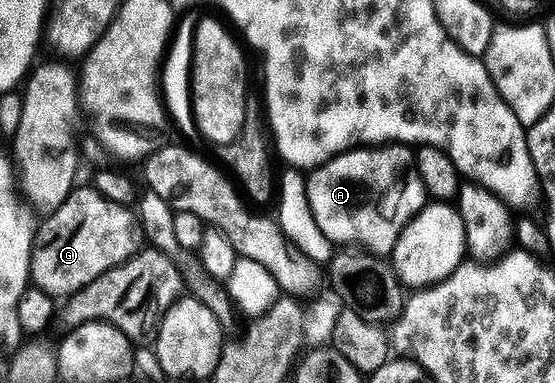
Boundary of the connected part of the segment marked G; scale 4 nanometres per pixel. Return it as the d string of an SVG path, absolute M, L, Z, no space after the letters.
M77 185L36 228L36 242L32 244L31 286L53 297L67 297L78 293L90 281L102 277L110 269L122 265L141 250L144 231L132 207L106 201L95 186Z

